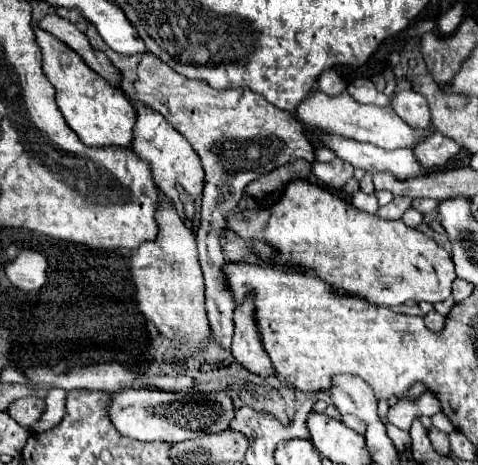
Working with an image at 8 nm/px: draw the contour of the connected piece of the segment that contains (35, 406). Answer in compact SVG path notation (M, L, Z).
M34 395L22 397L8 407L8 415L14 421L18 421L22 427L30 427L32 423L36 423L40 419L42 411L44 411L44 401Z

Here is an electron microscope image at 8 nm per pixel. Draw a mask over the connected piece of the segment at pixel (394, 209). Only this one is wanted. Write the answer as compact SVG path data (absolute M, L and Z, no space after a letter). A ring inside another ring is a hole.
M395 197L390 204L381 206L377 212L383 219L401 219L406 210L411 206L412 199L408 197Z

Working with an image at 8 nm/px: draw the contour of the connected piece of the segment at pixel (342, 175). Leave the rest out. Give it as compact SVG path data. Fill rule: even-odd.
M332 159L328 163L314 163L314 177L334 189L342 189L342 185L354 176L354 171L355 168L350 167L350 163L340 159Z

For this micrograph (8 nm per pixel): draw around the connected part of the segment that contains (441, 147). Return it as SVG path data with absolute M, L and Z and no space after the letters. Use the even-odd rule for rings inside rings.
M434 133L424 142L420 143L414 153L421 165L430 169L430 167L442 167L453 158L460 150L460 146L454 139L444 137L442 133Z

